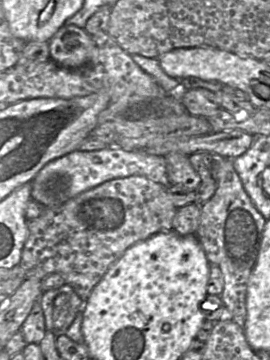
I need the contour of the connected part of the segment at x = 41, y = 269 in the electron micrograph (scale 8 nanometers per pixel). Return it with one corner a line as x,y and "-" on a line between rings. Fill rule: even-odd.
128,176
106,181
68,200
58,208
43,208
41,214
27,220
28,238
19,266
26,278
42,280
51,273
61,274
77,295
85,301
108,268
129,247
161,231
171,231
177,208
166,188
143,176

